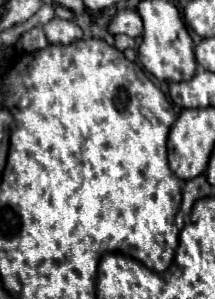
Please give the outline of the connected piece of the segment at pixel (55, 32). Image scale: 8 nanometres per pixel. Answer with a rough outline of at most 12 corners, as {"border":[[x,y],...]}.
{"border":[[52,18],[44,24],[50,44],[72,44],[82,38],[74,22]]}

